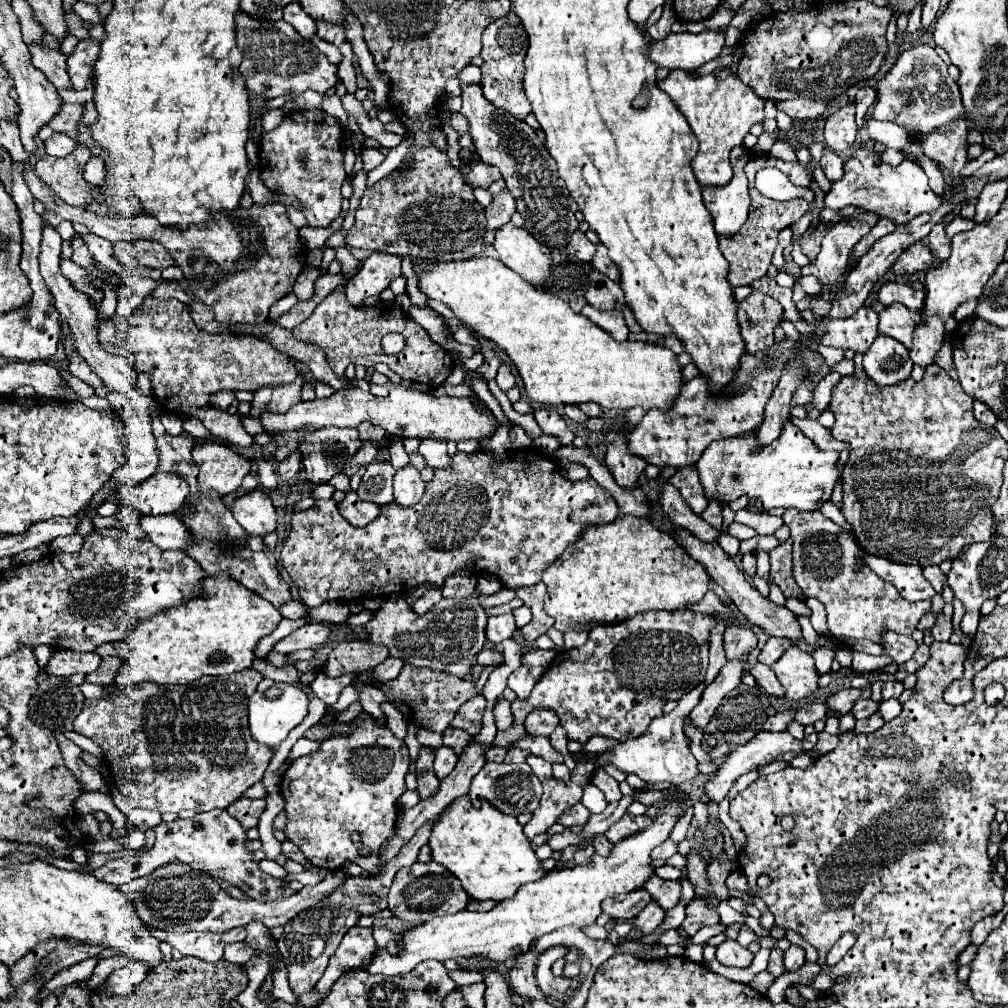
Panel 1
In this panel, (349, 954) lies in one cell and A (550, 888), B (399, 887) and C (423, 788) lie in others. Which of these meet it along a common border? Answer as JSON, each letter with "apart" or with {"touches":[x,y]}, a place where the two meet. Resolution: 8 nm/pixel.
{"A":{"touches":[372,958]},"B":"apart","C":"apart"}

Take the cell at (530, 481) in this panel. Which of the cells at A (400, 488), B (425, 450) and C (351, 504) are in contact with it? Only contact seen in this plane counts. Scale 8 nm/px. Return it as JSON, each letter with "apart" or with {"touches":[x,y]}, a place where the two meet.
{"A":{"touches":[415,503]},"B":{"touches":[447,467]},"C":{"touches":[352,524]}}

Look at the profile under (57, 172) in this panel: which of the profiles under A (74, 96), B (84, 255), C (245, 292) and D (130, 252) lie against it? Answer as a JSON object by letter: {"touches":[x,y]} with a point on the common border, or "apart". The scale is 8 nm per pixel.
{"A":"apart","B":"apart","C":{"touches":[54,192]},"D":"apart"}

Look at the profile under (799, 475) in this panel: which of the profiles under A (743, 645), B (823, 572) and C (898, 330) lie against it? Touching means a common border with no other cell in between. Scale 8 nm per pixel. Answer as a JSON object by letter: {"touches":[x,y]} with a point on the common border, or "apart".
{"A":"apart","B":{"touches":[801,509]},"C":"apart"}

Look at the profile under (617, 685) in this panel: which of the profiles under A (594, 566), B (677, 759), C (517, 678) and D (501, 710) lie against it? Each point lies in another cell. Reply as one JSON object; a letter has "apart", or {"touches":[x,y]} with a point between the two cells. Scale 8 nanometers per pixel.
{"A":{"touches":[619,621]},"B":{"touches":[645,731]},"C":{"touches":[530,693]},"D":{"touches":[512,720]}}

